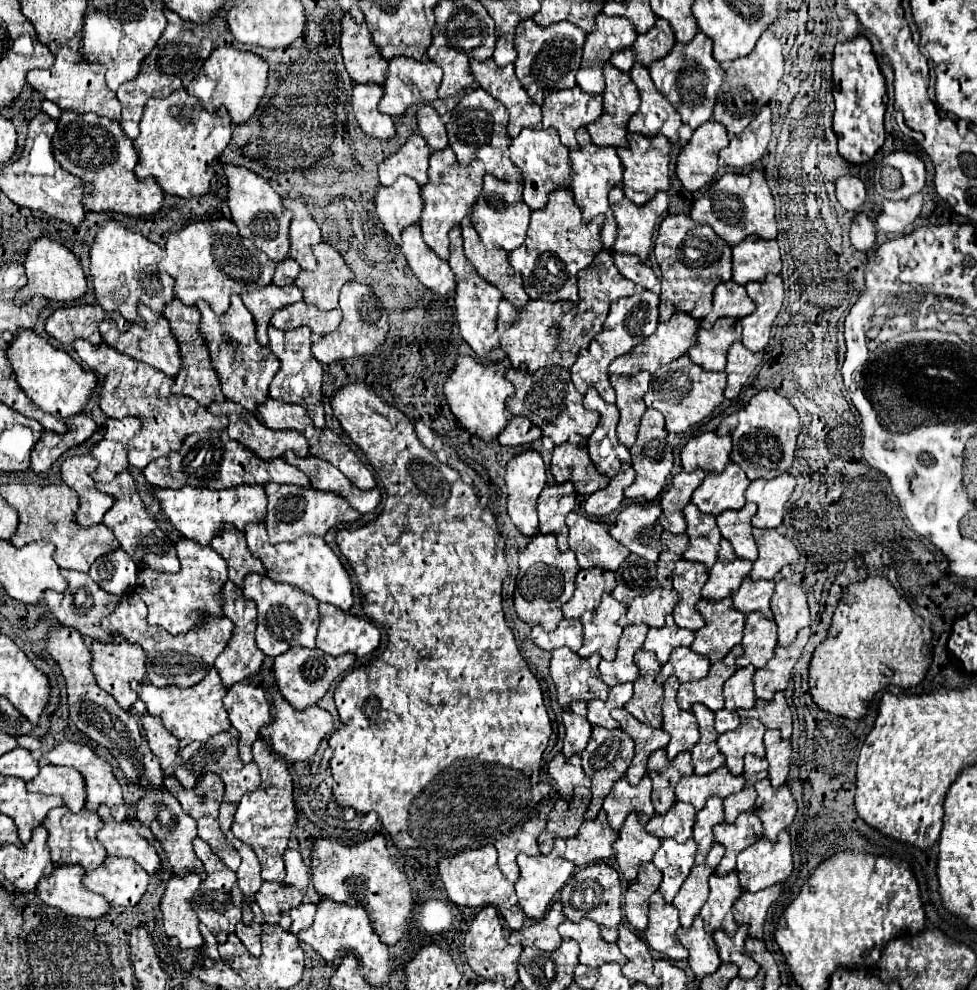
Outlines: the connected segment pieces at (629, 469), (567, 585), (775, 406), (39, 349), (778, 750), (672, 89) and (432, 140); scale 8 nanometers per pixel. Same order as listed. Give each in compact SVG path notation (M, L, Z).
M623 464L621 470L617 472L617 476L611 478L609 486L605 490L597 490L593 492L593 496L589 496L585 500L585 512L589 516L607 516L611 514L623 500L623 490L635 480L635 472L631 464Z
M537 534L531 538L529 546L519 556L519 574L515 588L515 610L517 616L527 624L541 624L545 632L557 628L563 618L561 606L575 592L575 576L579 572L579 564L571 550L557 550L553 534Z
M775 390L757 392L745 408L727 416L717 428L717 434L733 436L731 460L741 468L745 468L749 480L757 480L757 478L769 480L787 472L793 464L799 432L801 432L801 424L799 424L797 410L787 398L783 398Z
M21 328L13 342L7 346L5 354L11 362L17 384L31 398L31 402L57 418L71 418L79 414L97 384L97 378L91 370L83 370L65 350L49 344L33 330Z
M767 730L765 732L765 750L767 750L767 762L769 762L769 780L771 786L777 788L785 784L785 778L789 774L791 766L791 740L783 740L781 732Z
M697 32L695 38L687 44L675 42L671 52L663 56L661 60L653 62L649 66L649 74L661 94L675 106L675 110L681 114L681 120L689 124L693 130L701 126L703 122L711 120L713 114L713 104L717 98L717 90L723 82L723 68L721 64L713 58L711 52L711 40L703 32Z
M421 104L419 106L419 110L417 110L417 124L419 124L421 136L431 146L431 150L441 150L441 148L449 146L445 124L441 122L437 110L431 104Z

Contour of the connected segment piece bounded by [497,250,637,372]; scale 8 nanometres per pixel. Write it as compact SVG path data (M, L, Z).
M601 250L593 264L583 270L583 276L577 278L579 302L529 300L525 308L515 308L509 300L501 300L497 330L501 334L501 348L507 352L513 366L525 364L529 372L537 372L543 366L571 368L579 356L579 350L587 348L593 336L603 328L611 302L631 296L637 290L635 282L617 272L609 250Z

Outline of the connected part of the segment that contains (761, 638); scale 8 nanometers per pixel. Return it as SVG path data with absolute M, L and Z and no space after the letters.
M761 612L747 614L747 624L743 630L745 646L743 658L737 658L737 666L755 666L763 668L773 656L777 646L777 624L773 620L767 620Z

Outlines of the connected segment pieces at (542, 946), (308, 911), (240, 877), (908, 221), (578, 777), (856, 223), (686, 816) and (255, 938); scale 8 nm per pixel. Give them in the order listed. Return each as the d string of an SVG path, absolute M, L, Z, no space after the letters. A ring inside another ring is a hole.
M553 902L547 916L543 920L533 922L531 926L525 926L517 932L517 942L521 946L535 946L539 950L555 950L561 944L561 936L557 932L557 926L565 920L561 902Z
M307 902L307 904L299 904L297 908L293 908L293 912L291 912L291 920L293 920L293 924L291 924L289 930L291 930L293 934L299 934L301 930L307 930L307 928L313 924L315 910L317 910L317 906L311 904L311 902Z
M231 830L225 836L241 854L241 866L237 870L237 882L239 882L243 898L249 902L249 900L253 900L253 896L257 894L257 890L261 888L261 882L263 882L261 880L261 864L259 864L255 852L249 846L241 844L241 840L237 840Z
M913 194L909 200L885 200L881 214L877 216L877 228L887 234L905 234L905 230L915 222L923 206L921 194Z
M561 752L553 756L553 760L549 762L549 774L551 778L557 782L559 786L559 794L571 794L573 788L577 786L591 786L591 780L583 774L581 770L581 758L579 754L565 758Z
M857 214L857 218L851 224L851 242L859 252L867 252L875 246L875 224L867 218L867 214Z
M675 802L667 814L655 814L645 828L659 838L675 838L677 842L685 842L691 838L695 814L697 810L691 804Z
M253 904L253 912L255 912L255 922L251 926L245 926L243 922L239 922L239 938L245 942L245 948L253 954L259 956L261 954L261 926L263 926L263 914L259 910L257 904Z

